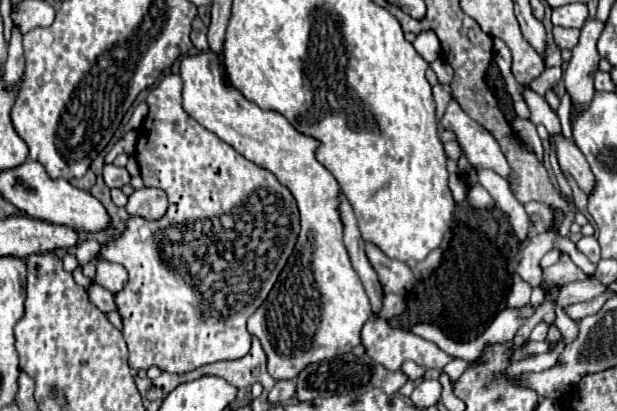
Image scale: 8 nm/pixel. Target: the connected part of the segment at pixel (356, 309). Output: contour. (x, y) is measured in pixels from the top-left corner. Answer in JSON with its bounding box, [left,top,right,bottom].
[181,50,371,380]

